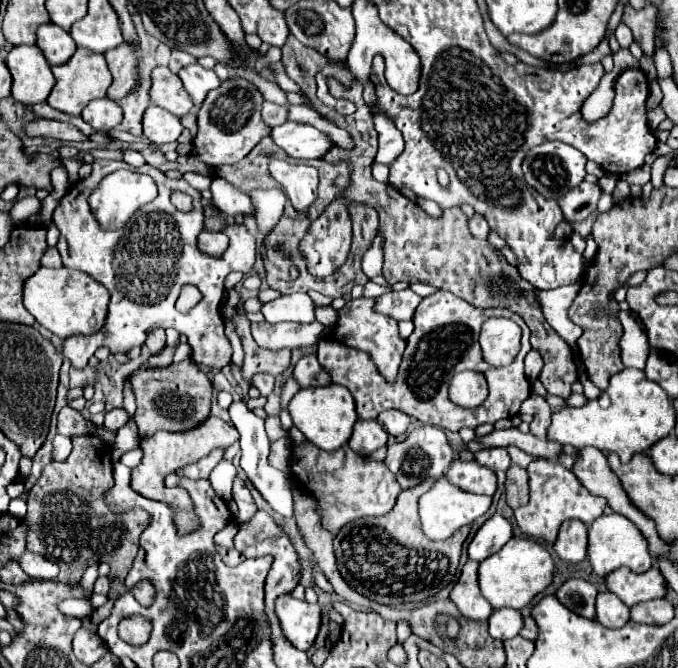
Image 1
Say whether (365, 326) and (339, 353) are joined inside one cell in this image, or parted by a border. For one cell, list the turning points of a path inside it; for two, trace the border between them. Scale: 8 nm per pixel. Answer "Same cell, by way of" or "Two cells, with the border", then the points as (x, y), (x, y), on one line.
Two cells, with the border (330, 338), (343, 342), (350, 348), (357, 348), (368, 353), (374, 359), (380, 374), (383, 374), (386, 380), (389, 381)

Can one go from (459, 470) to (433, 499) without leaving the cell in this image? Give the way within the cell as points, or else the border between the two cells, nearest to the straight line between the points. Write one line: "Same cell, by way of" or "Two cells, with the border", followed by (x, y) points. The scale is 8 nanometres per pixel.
Two cells, with the border (445, 477), (448, 479), (448, 482), (450, 482), (450, 484), (457, 486), (458, 488), (460, 488), (460, 490), (463, 490), (464, 492), (492, 497)

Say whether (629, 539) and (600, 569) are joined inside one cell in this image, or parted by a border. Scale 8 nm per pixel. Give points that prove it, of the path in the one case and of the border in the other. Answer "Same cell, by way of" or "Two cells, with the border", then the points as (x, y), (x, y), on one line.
Same cell, by way of (605, 545)

